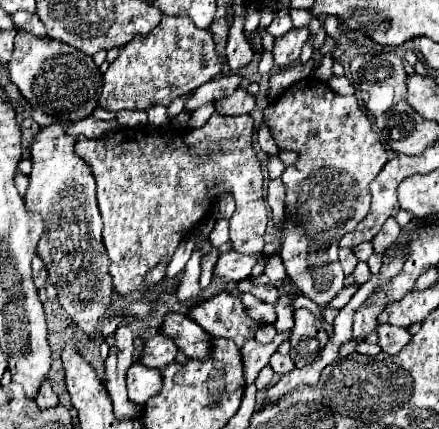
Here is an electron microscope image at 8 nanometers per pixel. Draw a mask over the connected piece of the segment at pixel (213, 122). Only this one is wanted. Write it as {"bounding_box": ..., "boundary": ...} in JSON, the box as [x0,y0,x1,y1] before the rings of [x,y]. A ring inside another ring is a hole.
{"bounding_box":[76,114,268,294],"boundary":[[[212,114],[206,126],[182,134],[150,134],[146,128],[120,128],[108,138],[88,140],[78,136],[76,154],[84,158],[94,172],[98,184],[98,208],[104,218],[102,242],[110,256],[110,276],[120,294],[134,292],[144,276],[160,262],[162,256],[172,256],[176,246],[194,228],[194,222],[204,218],[204,210],[212,206],[216,196],[230,192],[236,200],[236,210],[230,222],[230,244],[240,254],[256,254],[264,248],[268,212],[262,196],[262,170],[252,148],[252,118]]]}

